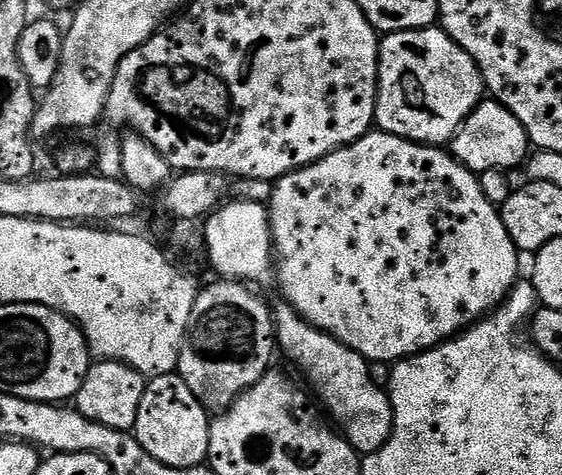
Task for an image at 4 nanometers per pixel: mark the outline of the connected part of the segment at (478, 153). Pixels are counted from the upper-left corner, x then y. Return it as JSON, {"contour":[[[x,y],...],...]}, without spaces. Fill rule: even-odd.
{"contour":[[[483,100],[450,139],[448,150],[460,165],[467,166],[479,175],[489,170],[514,172],[518,165],[519,169],[527,161],[532,143],[524,132],[524,124],[520,124],[520,120],[516,120],[516,116],[508,112],[508,108],[493,100]]]}

